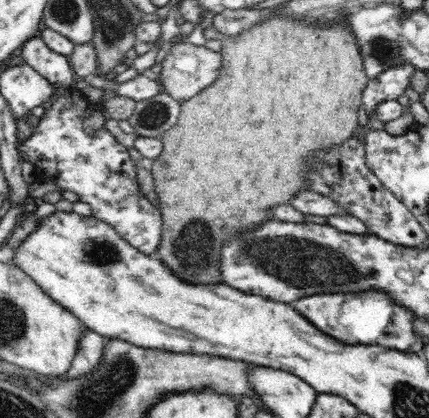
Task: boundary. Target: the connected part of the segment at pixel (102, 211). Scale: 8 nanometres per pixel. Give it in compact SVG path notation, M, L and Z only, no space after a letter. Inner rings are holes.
M75 87L60 88L53 106L44 112L36 126L30 128L29 136L22 138L20 145L17 144L20 161L29 162L35 169L35 175L44 182L55 184L56 188L64 192L76 194L77 201L90 205L92 215L113 227L113 230L133 248L145 254L155 254L163 238L160 210L139 191L137 169L129 157L128 149L115 140L113 134L103 127L103 122L102 111L97 104L88 101L81 91Z

